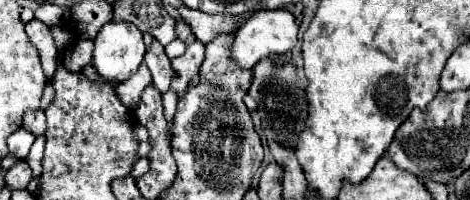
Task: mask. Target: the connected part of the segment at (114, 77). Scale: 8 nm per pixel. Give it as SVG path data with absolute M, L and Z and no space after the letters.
M107 22L95 38L93 68L103 82L125 82L143 62L145 44L137 26Z

